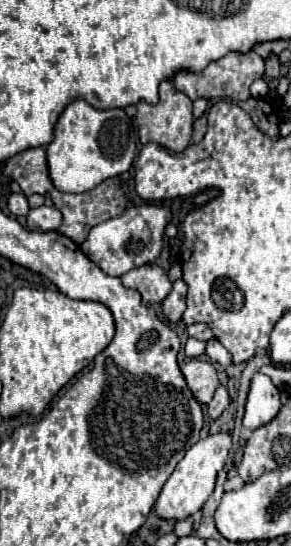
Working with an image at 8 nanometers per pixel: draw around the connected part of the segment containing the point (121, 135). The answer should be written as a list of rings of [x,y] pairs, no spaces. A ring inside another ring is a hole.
[[[75,100],[59,116],[55,124],[55,138],[47,146],[51,182],[61,192],[87,192],[103,180],[127,172],[133,164],[135,150],[137,130],[123,110],[95,110],[85,100]]]

